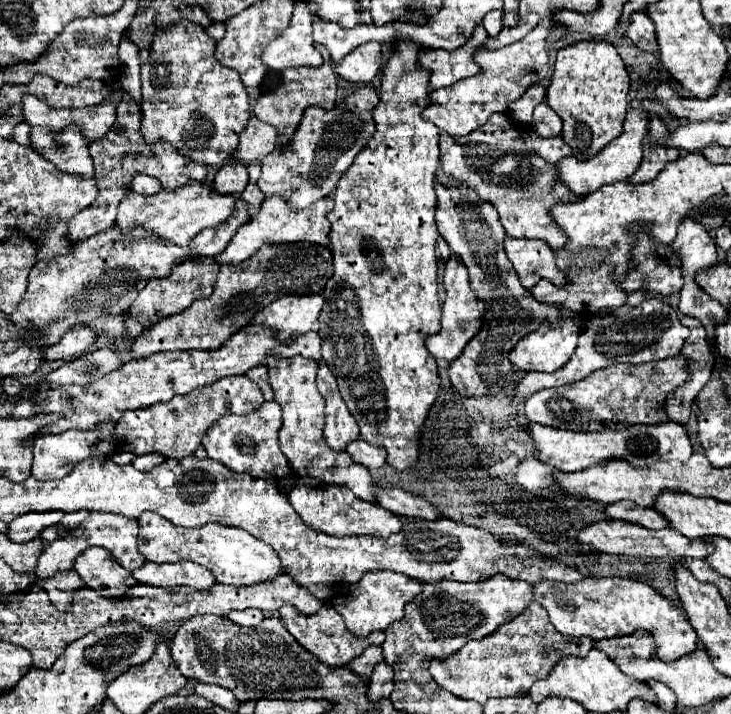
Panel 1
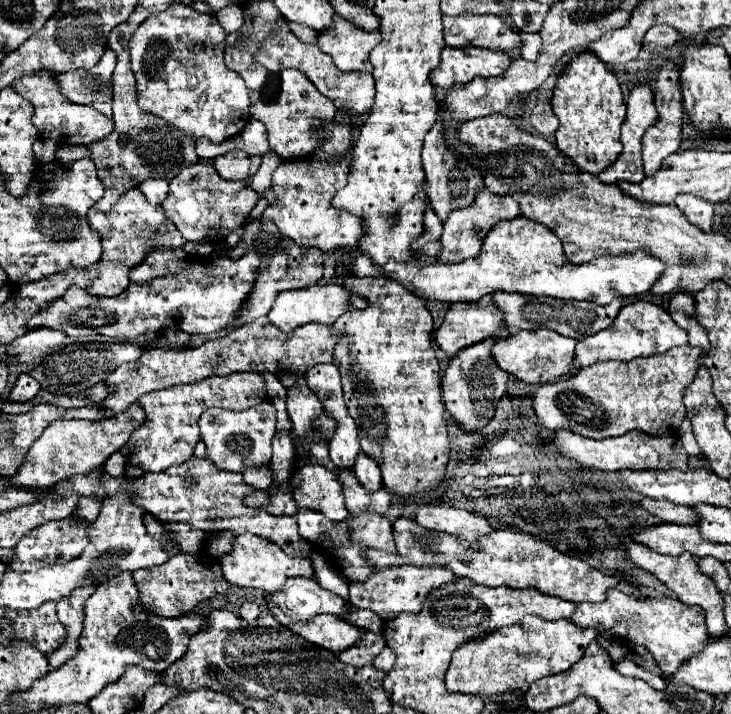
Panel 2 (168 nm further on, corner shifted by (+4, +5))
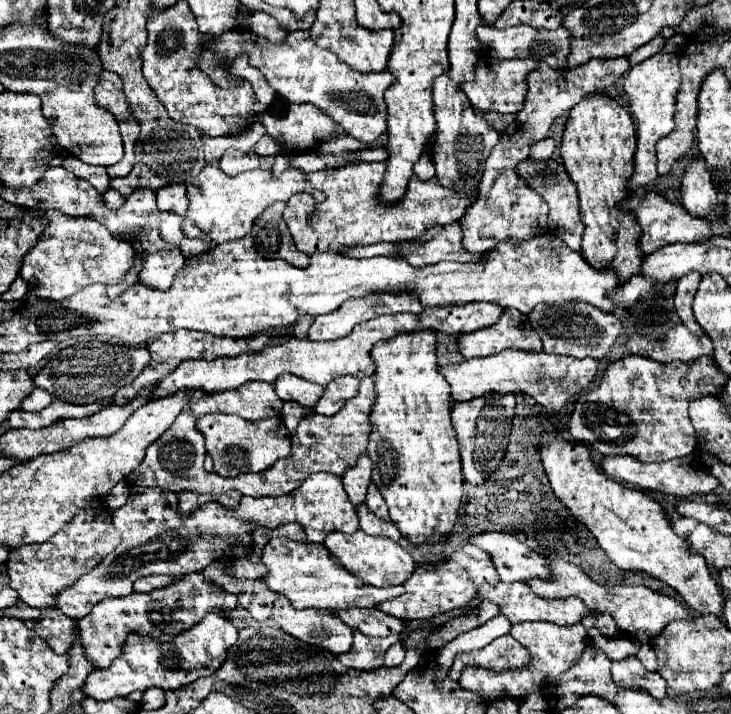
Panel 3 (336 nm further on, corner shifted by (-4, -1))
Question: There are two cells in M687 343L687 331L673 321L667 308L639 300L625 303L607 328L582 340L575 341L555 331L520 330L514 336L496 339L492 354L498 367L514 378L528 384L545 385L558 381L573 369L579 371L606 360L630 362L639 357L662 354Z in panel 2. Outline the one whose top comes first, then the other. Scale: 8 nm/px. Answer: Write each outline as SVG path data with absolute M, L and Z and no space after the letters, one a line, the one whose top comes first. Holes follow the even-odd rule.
M643 300L625 303L607 328L577 341L572 368L579 371L606 360L630 362L639 357L665 353L675 346L687 343L687 331L673 321L667 308Z
M520 330L511 337L496 339L492 354L498 367L518 378L522 382L535 385L545 385L558 381L561 376L566 376L572 368L577 341L555 331L548 330Z

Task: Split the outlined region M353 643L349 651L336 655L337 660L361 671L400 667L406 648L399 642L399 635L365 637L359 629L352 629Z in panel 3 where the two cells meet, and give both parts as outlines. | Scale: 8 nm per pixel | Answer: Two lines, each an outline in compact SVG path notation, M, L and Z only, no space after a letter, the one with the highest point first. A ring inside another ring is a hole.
M352 629L353 643L349 651L336 655L337 660L361 671L384 668L387 649L399 641L399 635L389 637L365 637L359 629Z
M399 641L390 646L384 656L384 668L400 667L400 664L404 661L405 652L404 644Z

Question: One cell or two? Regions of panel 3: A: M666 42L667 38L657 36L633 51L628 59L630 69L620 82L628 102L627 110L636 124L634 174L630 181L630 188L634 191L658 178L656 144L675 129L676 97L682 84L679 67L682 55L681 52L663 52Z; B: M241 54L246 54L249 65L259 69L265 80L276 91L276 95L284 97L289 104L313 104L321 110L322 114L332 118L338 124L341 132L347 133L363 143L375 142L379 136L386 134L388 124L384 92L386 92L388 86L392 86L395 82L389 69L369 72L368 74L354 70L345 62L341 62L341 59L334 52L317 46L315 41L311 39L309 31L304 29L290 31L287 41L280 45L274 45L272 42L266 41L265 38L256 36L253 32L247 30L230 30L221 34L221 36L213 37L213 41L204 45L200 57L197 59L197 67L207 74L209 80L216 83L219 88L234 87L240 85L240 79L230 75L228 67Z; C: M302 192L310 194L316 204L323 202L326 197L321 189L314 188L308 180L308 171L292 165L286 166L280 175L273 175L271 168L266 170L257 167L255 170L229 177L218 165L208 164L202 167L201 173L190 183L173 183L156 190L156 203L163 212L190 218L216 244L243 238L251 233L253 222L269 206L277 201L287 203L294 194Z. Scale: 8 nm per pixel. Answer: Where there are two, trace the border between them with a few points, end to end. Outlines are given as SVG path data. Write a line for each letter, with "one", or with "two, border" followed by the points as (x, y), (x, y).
A: two, border (662, 51), (658, 51), (630, 67)
B: one
C: two, border (186, 183), (185, 188), (188, 199), (186, 215)

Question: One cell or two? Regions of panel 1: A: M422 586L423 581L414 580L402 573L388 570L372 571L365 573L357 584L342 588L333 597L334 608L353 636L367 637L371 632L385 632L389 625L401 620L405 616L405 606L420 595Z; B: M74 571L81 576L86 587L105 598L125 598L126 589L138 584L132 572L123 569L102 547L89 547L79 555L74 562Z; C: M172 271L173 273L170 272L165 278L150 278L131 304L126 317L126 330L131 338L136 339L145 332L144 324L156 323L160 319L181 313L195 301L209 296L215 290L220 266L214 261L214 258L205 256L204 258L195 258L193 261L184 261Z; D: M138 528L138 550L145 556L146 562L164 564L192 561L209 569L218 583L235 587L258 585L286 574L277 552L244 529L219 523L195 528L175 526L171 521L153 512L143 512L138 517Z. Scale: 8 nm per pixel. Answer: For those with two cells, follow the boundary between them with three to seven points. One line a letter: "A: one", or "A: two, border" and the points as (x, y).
A: one
B: one
C: one
D: one

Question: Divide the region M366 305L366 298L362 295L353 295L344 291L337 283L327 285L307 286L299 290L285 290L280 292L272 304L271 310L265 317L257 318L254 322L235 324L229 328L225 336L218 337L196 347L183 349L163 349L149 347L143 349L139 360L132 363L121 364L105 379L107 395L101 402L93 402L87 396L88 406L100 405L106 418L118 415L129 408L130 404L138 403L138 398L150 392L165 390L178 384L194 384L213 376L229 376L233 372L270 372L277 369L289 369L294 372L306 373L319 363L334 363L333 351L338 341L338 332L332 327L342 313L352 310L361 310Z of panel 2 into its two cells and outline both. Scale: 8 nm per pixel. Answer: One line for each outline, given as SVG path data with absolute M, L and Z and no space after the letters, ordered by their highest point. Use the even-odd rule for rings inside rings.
M337 283L327 285L307 286L299 290L285 290L280 292L272 304L271 310L266 316L271 324L274 324L281 332L289 333L294 328L304 324L315 323L333 325L342 313L352 310L361 310L366 305L366 298L362 295L353 295L351 292L344 291L342 286Z
M263 316L254 322L235 324L229 328L225 336L209 340L201 346L188 346L178 350L154 347L143 349L139 360L121 364L115 371L106 376L104 384L107 387L107 395L101 402L95 403L87 396L87 404L88 406L100 405L105 417L110 418L124 412L130 404L138 403L138 398L144 394L165 390L165 388L171 388L178 384L194 384L213 376L229 376L233 372L274 373L277 369L289 369L294 372L306 373L307 370L319 363L334 363L333 351L337 341L338 332L332 325L309 323L294 328L289 333L284 333L276 325L271 324L267 317Z

